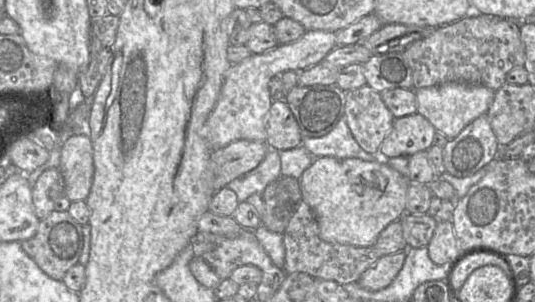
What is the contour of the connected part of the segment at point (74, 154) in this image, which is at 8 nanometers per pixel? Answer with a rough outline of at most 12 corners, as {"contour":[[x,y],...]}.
{"contour":[[73,134],[60,147],[71,201],[85,201],[93,181],[89,136]]}

